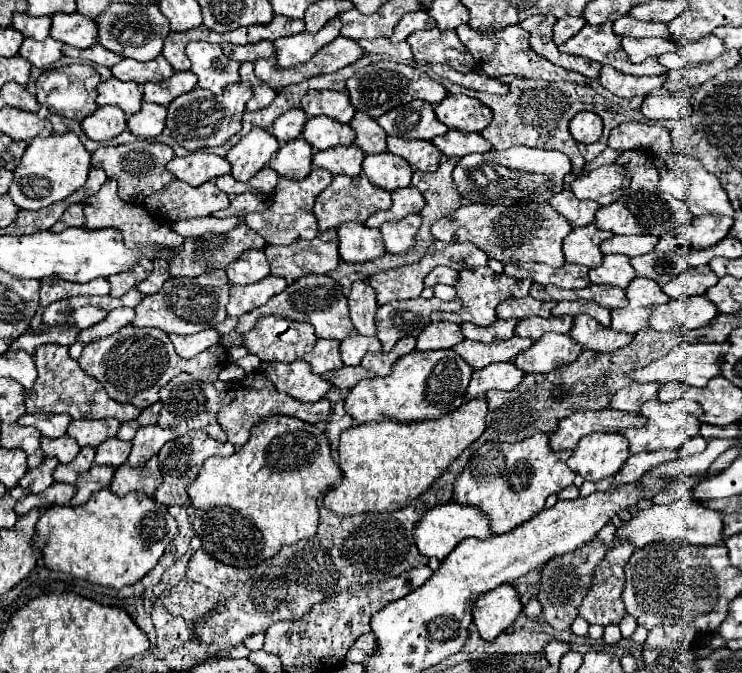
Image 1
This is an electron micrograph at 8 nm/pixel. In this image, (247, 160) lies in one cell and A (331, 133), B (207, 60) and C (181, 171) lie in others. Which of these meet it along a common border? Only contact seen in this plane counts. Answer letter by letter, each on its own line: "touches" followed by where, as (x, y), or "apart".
A: apart
B: apart
C: touches (229, 163)

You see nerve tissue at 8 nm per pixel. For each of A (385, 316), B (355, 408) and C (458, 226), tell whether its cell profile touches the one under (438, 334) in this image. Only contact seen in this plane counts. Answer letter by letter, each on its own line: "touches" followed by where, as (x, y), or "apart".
A: touches (422, 329)
B: touches (432, 350)
C: apart

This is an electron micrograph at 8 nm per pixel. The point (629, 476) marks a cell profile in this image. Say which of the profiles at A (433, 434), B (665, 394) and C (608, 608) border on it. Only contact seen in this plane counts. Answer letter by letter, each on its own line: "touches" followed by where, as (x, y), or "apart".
A: apart
B: apart
C: apart

